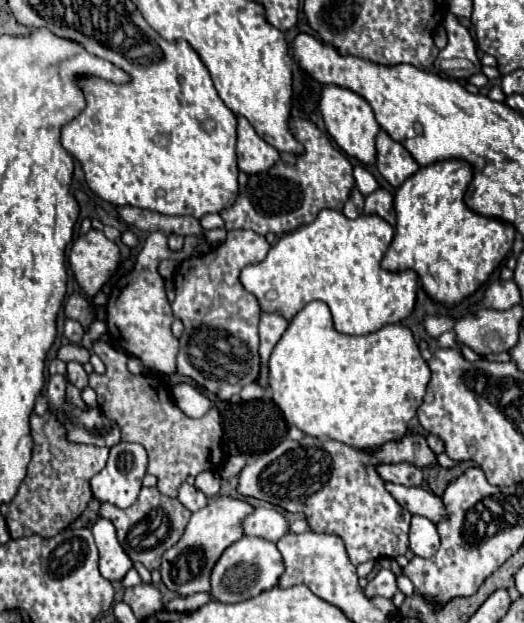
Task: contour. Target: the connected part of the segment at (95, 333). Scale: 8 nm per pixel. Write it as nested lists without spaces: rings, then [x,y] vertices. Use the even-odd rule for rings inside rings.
[[[97,320],[95,324],[91,324],[91,328],[89,328],[89,332],[85,334],[85,338],[83,338],[83,344],[81,344],[81,346],[91,348],[91,344],[93,344],[99,336],[103,336],[105,332],[107,332],[107,324],[105,324],[105,322],[101,322],[101,320]]]

